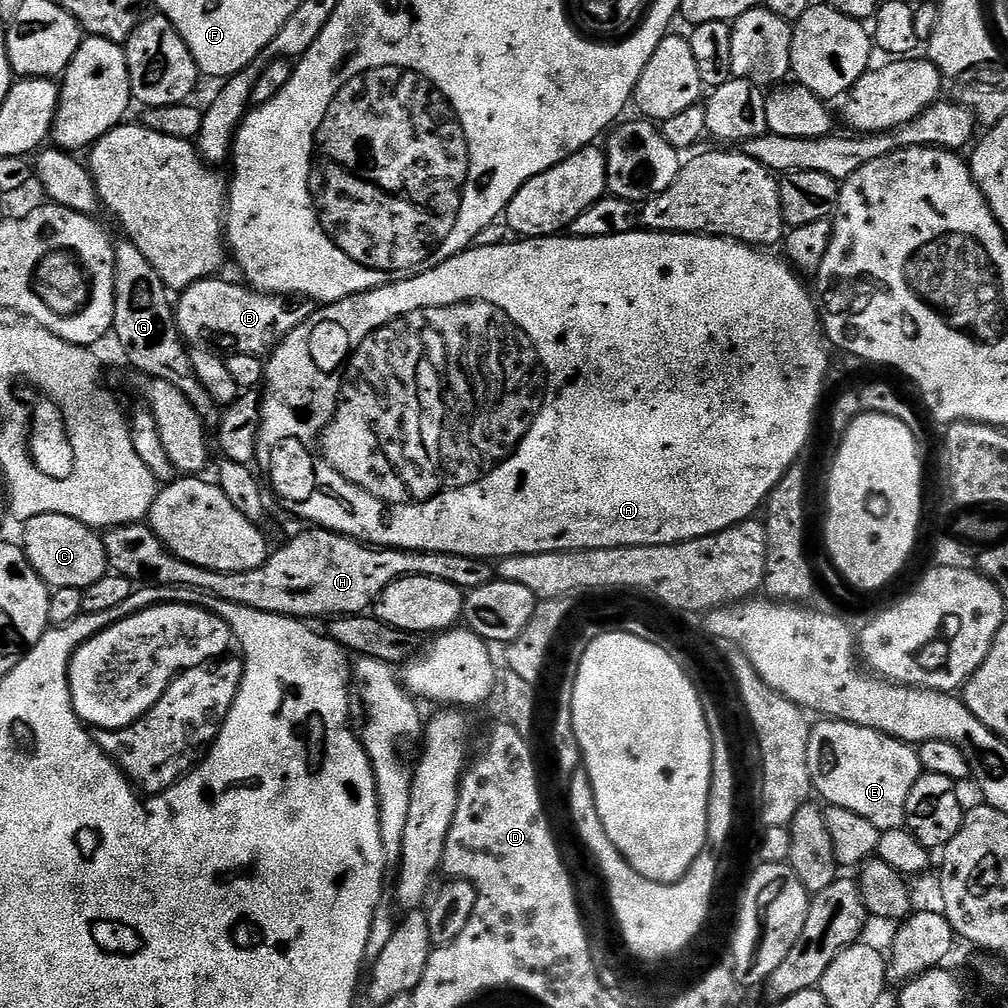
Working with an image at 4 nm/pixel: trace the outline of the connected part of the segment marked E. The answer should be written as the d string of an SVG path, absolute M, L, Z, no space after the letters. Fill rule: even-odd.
M827 718L819 722L821 724L813 723L808 733L808 769L815 795L820 795L819 799L825 805L842 806L842 810L854 810L854 814L862 814L862 818L874 822L878 829L905 827L906 798L922 774L919 751L913 745L873 728Z

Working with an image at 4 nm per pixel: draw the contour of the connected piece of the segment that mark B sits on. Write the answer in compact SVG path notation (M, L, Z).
M220 279L194 282L179 293L180 301L175 301L176 325L189 345L207 346L212 350L235 349L242 354L264 358L284 341L288 331L300 324L299 299L270 296L266 292L257 292L247 283L231 284L228 280Z

